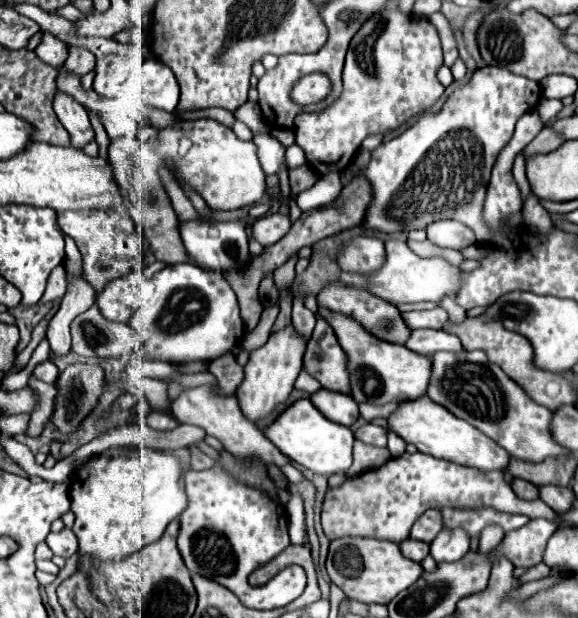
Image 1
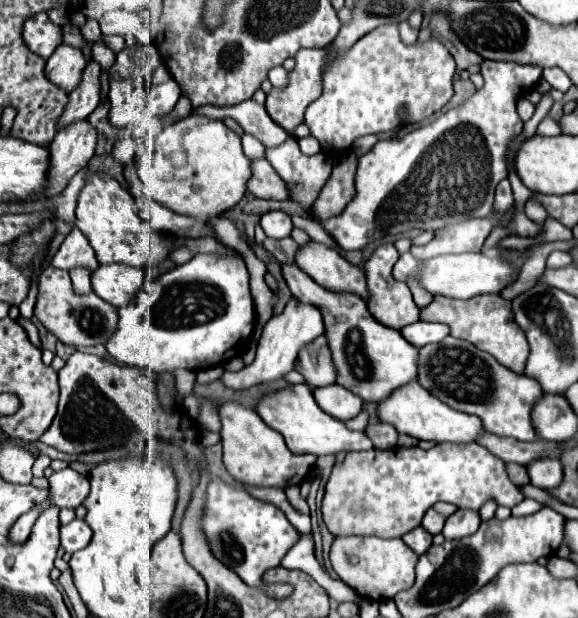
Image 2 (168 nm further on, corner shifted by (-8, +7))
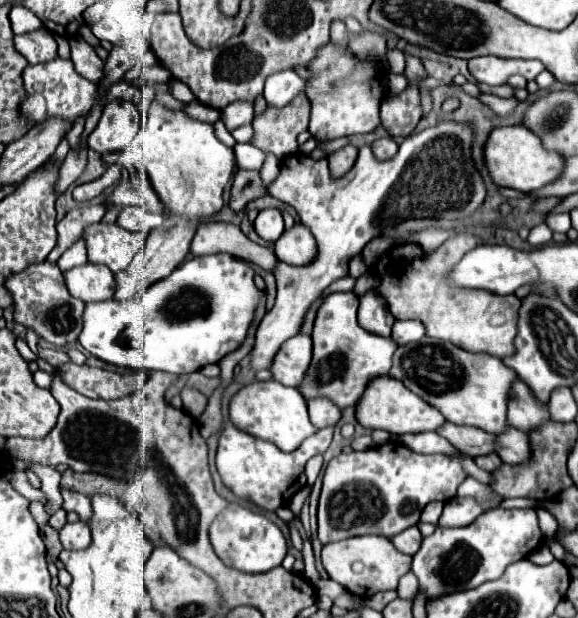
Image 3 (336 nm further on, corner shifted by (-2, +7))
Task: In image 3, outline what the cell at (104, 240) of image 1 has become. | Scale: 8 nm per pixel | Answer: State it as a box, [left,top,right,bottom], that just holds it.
[86,224,146,272]

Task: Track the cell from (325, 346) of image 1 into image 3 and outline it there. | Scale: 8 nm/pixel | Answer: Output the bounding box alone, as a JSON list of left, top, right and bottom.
[270,334,312,386]

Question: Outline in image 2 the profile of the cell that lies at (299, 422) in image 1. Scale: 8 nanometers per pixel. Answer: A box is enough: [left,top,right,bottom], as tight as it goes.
[256,384,374,454]

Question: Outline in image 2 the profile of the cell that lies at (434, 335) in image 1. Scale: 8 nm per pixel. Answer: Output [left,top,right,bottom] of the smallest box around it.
[400,320,450,348]

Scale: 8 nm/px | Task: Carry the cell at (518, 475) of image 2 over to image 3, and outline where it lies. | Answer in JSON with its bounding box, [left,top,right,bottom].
[474,454,502,472]

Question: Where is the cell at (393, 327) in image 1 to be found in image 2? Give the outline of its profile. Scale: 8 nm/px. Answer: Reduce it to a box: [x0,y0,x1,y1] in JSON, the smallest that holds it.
[296,242,370,302]

